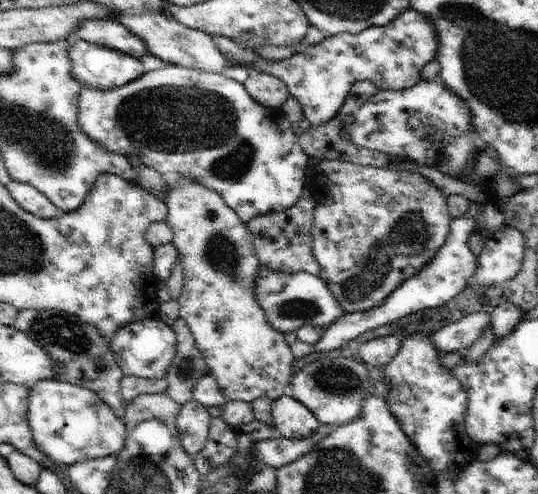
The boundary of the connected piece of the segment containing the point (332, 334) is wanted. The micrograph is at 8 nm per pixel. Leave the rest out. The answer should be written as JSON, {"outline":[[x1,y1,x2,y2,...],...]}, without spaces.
{"outline":[[470,200,468,211,462,216,452,220,450,224,450,234,448,234,448,238,444,243,444,246,442,246,442,248,440,248,436,253,436,256,430,260,430,264,426,264,425,268,422,268,416,276,410,276,410,278,408,278,408,280,404,280,396,290,392,290,392,292,390,292,390,296,388,296,387,300,380,304,380,306,370,308,370,310,347,313,344,314,344,316,340,316,340,319,334,320,334,324,332,324,332,326,328,326,328,328,325,329,324,334,322,334,322,338,319,338,318,342,314,344,314,350,310,354,314,354,314,358,316,359,316,354,324,354,324,352,330,352,334,349,340,348,347,342,360,336,360,334,368,332,368,330,376,329,382,325,394,322,394,320,400,320,400,318,408,314,420,312,421,310,434,308,436,306,442,306,442,304,452,300,455,296,458,296,458,294,466,288,468,278,470,278,476,270,477,256,473,253,470,246,471,238,474,236,474,227,471,223,472,220,475,221,476,216,480,214,482,206,486,205,486,200,485,202,472,202,472,200]]}

